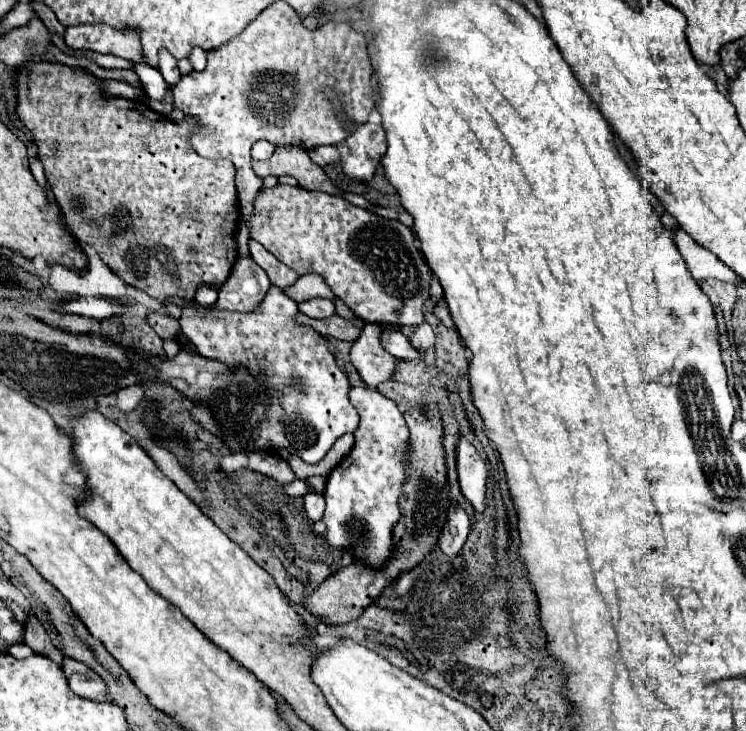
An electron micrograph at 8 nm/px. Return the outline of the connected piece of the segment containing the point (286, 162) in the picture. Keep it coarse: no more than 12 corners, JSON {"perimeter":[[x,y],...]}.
{"perimeter":[[275,148],[255,174],[291,174],[305,190],[339,196],[325,170],[301,148]]}

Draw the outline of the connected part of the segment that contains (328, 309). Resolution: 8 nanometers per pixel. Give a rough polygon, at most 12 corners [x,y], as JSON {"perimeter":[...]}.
{"perimeter":[[313,298],[299,302],[299,312],[309,318],[335,314],[331,300]]}

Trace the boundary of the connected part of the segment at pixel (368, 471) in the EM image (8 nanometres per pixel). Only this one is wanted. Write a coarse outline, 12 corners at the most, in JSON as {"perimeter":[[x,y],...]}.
{"perimeter":[[349,390],[351,452],[325,486],[325,538],[381,568],[409,430],[377,390]]}

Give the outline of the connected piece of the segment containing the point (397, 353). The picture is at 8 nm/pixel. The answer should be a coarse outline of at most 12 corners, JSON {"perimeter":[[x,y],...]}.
{"perimeter":[[381,332],[381,344],[399,360],[423,358],[401,332]]}

